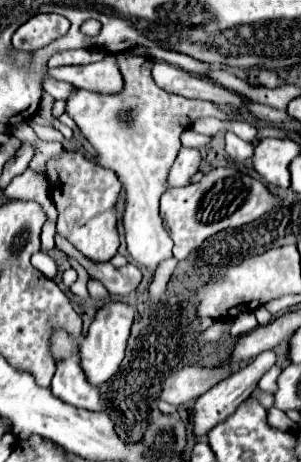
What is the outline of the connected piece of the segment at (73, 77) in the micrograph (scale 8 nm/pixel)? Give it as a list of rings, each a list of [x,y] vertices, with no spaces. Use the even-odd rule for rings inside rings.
[[[108,55],[104,63],[90,65],[70,65],[70,67],[54,67],[50,69],[54,79],[62,79],[74,87],[84,87],[88,91],[98,93],[118,93],[122,89],[122,75],[116,67],[116,57]]]

